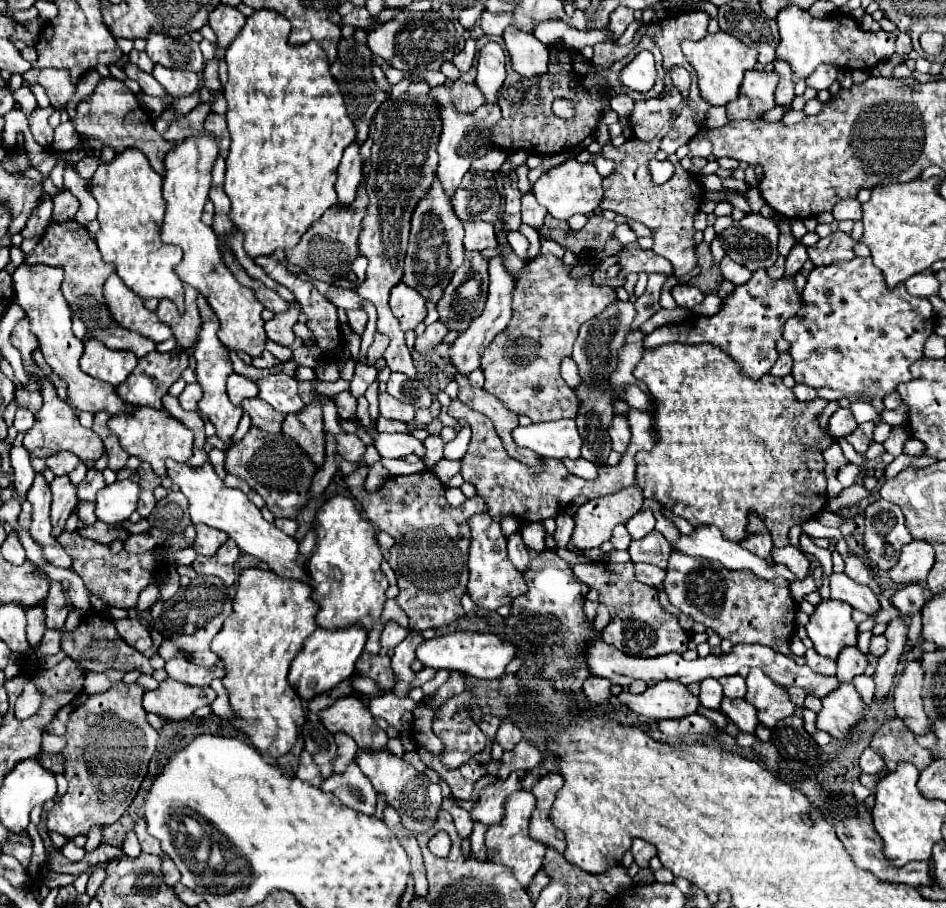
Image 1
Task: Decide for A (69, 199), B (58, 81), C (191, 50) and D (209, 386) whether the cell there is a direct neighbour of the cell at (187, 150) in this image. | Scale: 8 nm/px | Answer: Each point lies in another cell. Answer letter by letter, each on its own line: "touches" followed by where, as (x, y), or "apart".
A: apart
B: apart
C: apart
D: touches (217, 319)

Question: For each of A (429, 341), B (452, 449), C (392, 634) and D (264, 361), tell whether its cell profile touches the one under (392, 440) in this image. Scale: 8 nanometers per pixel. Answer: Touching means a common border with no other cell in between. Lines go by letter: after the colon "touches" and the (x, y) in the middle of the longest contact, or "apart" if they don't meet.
A: apart
B: apart
C: apart
D: apart

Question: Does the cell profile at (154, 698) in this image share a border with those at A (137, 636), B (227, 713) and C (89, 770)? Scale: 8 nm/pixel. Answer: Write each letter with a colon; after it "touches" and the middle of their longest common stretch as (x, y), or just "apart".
A: apart
B: touches (214, 692)
C: touches (142, 704)

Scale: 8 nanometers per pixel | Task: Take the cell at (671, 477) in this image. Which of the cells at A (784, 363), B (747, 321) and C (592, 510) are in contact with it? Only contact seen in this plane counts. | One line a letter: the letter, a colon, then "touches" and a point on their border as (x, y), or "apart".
A: touches (775, 375)
B: touches (717, 347)
C: touches (640, 490)

